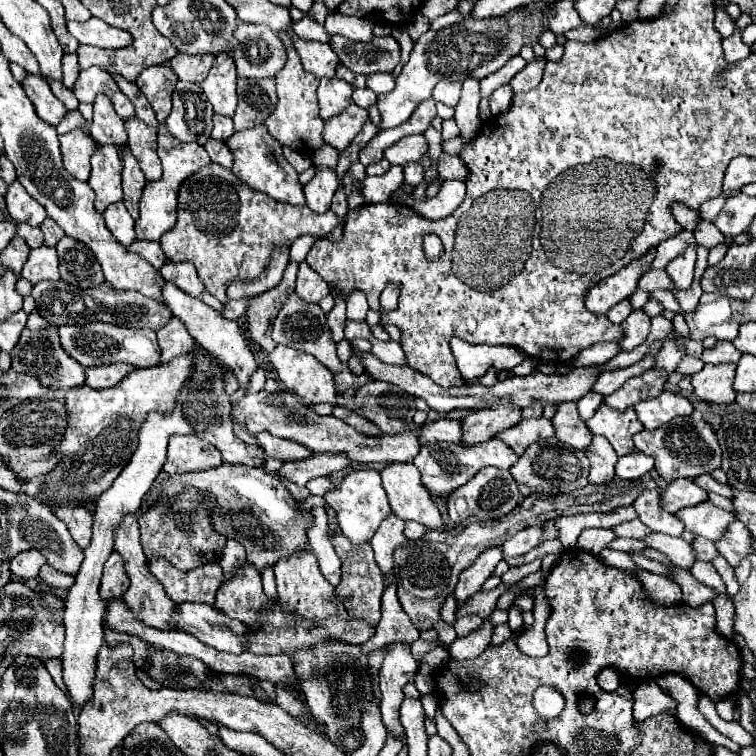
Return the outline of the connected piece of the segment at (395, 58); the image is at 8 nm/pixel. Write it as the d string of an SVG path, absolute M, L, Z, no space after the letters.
M330 35L328 43L338 55L340 63L358 75L388 73L400 61L400 45L392 35L372 37L372 41L368 43L352 41L340 35Z

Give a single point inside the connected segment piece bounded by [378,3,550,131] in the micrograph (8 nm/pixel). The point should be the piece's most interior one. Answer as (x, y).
(474, 48)

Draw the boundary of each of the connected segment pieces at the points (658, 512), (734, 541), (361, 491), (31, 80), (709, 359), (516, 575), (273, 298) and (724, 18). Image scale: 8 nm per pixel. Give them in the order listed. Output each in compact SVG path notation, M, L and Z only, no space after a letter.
M656 489L642 491L640 497L634 501L634 509L638 511L640 521L648 525L652 531L674 535L674 537L680 537L684 533L682 521L678 521L672 513L668 513L660 505L660 495Z
M734 521L730 523L728 531L724 533L724 539L716 541L716 547L720 551L720 555L732 565L738 567L738 561L742 561L746 555L750 555L750 531L742 521Z
M370 469L352 471L350 475L346 475L346 477L338 483L336 491L326 493L324 499L326 499L326 503L336 511L342 533L344 533L354 545L368 543L368 541L372 539L374 531L380 527L380 523L392 513L392 511L390 511L390 503L388 503L388 499L386 499L386 491L384 491L382 481L380 481L380 473L378 473L378 471L370 471Z
M28 73L20 85L22 85L24 93L28 95L28 99L34 103L34 109L40 119L44 119L46 123L52 123L52 125L58 125L62 121L62 117L66 115L66 109L52 95L48 83L40 75Z
M718 341L712 349L708 349L708 353L702 353L700 359L704 363L712 363L712 365L718 365L718 363L738 363L740 351L732 343Z
M540 559L528 563L528 565L522 565L522 567L510 567L510 569L502 575L502 583L506 583L506 585L516 585L516 583L520 583L526 575L536 573L536 571L540 571Z
M290 261L288 267L286 267L286 271L284 271L284 275L282 275L282 281L278 283L278 287L272 287L270 291L264 291L262 295L252 297L252 301L250 301L248 309L246 309L250 337L264 351L272 351L276 347L276 343L270 337L272 321L278 315L280 307L286 303L290 291L294 291L298 267L300 267L300 263Z
M716 5L716 29L718 29L718 33L722 35L722 39L726 39L726 37L730 37L732 33L734 33L734 29L736 29L736 25L734 25L734 21L730 19L730 15L724 11L724 5Z

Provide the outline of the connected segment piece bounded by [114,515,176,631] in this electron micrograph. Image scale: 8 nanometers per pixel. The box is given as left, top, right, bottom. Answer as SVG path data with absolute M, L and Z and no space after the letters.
M128 515L124 517L124 521L116 527L118 531L114 533L114 539L116 539L116 545L114 549L118 549L118 553L122 555L122 561L124 561L124 571L130 579L130 587L128 591L122 595L124 603L130 607L130 611L140 619L140 623L144 625L150 625L154 629L160 629L160 631L170 631L170 629L176 629L176 625L172 623L172 615L176 611L176 603L164 593L164 587L162 583L158 583L158 579L154 579L148 571L148 565L146 565L146 557L144 557L144 551L142 551L142 545L140 545L140 531L138 531L138 519L136 515Z

